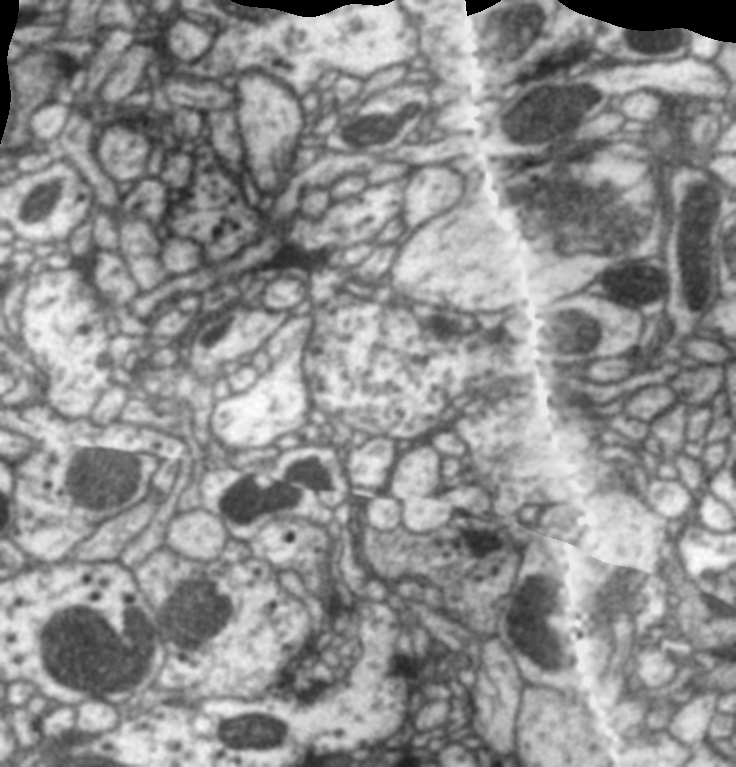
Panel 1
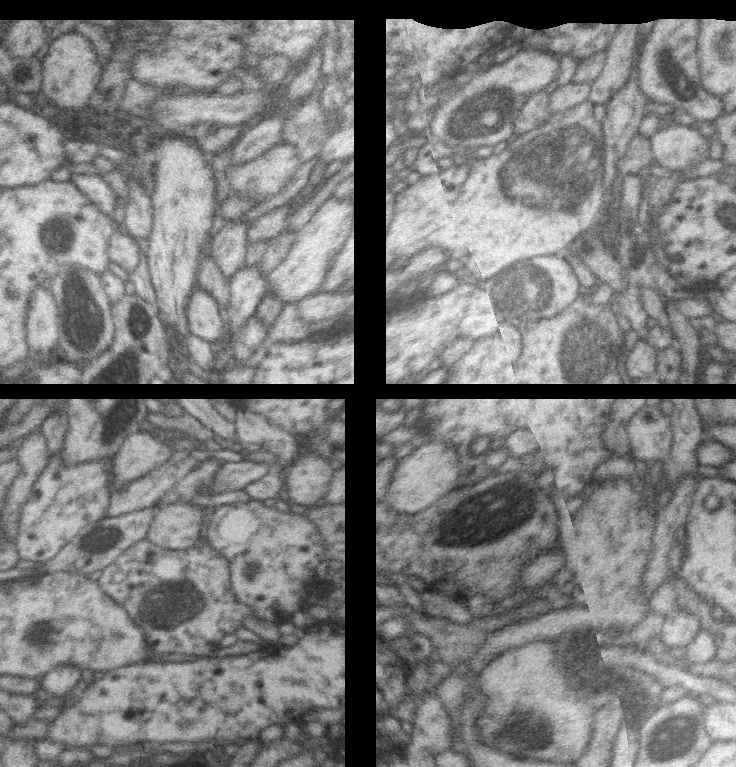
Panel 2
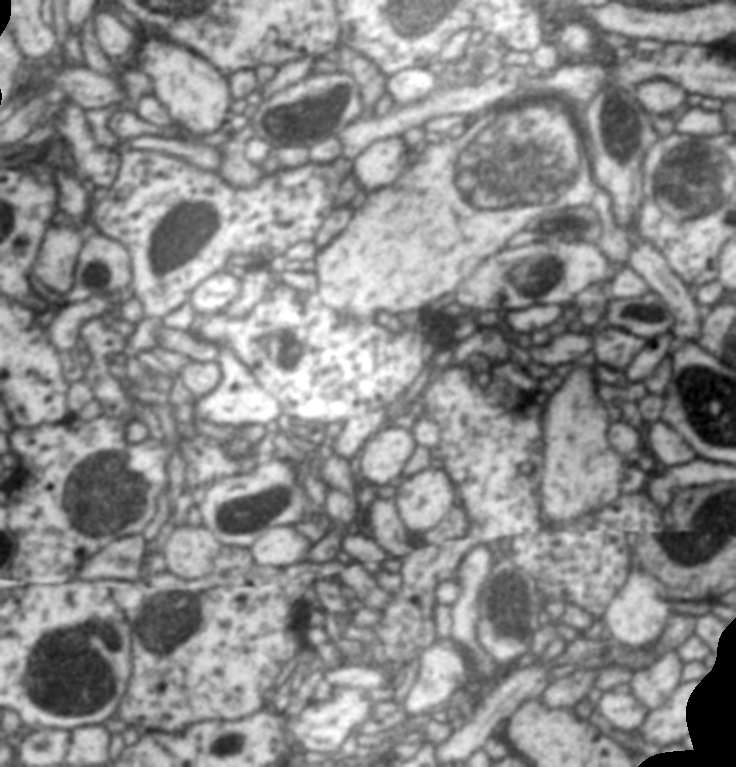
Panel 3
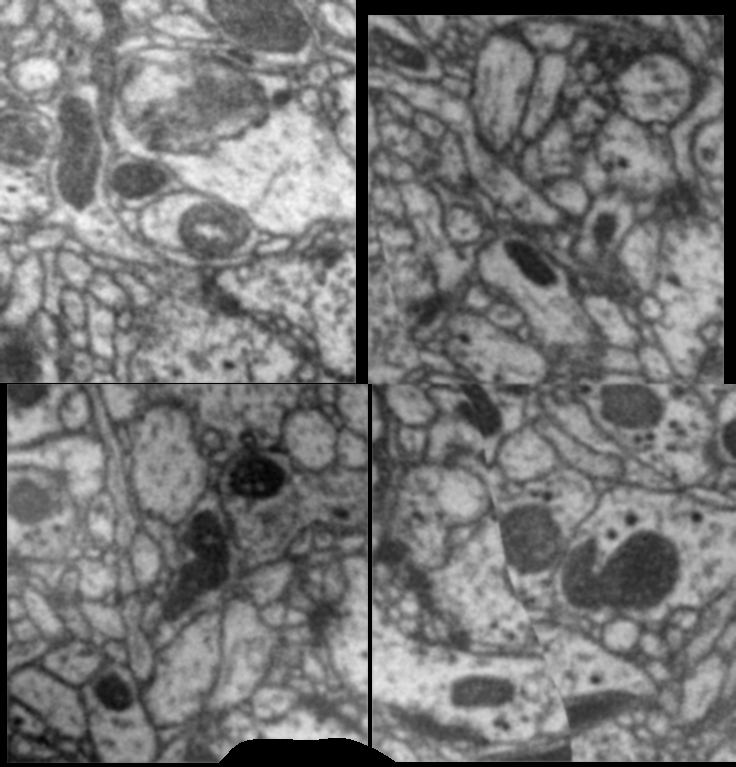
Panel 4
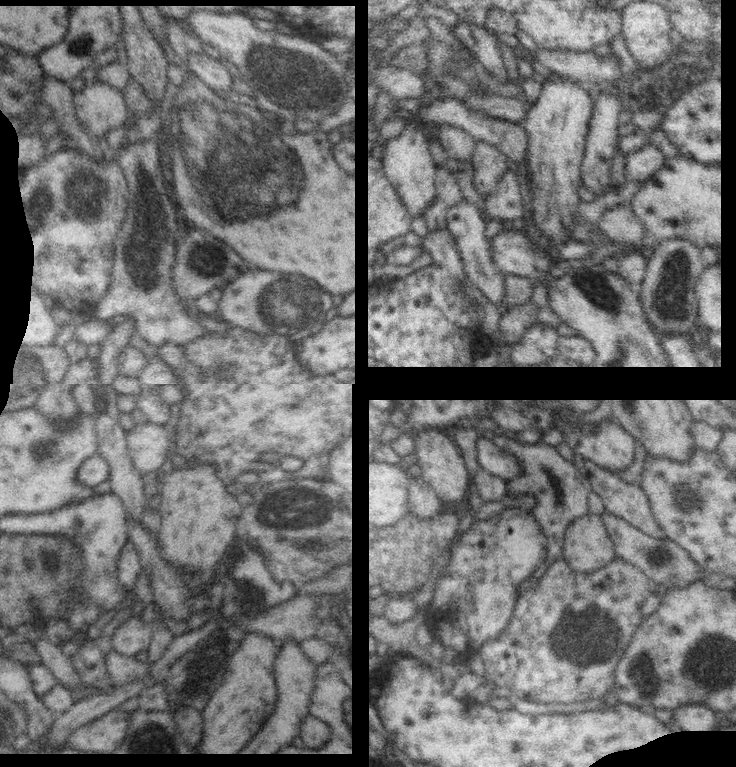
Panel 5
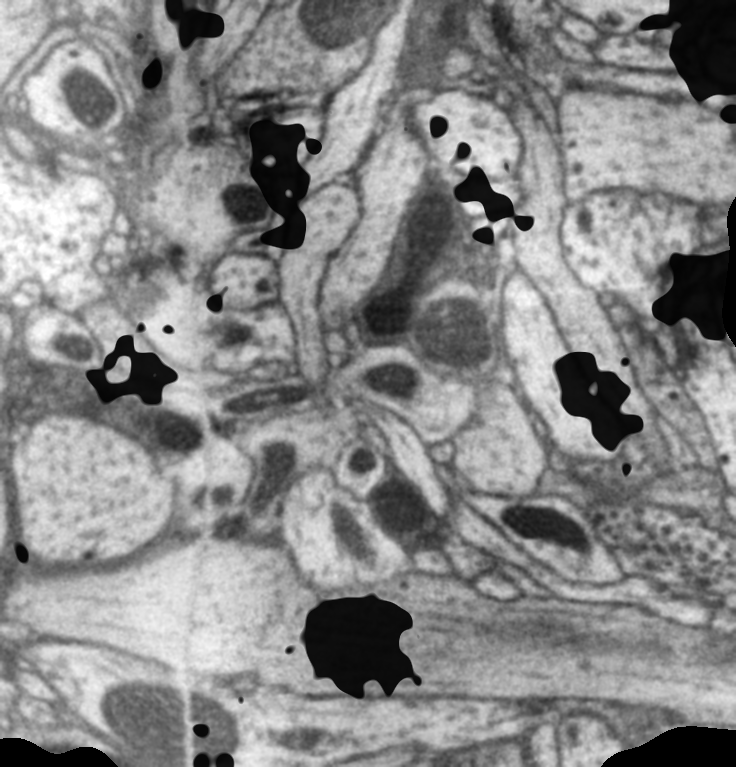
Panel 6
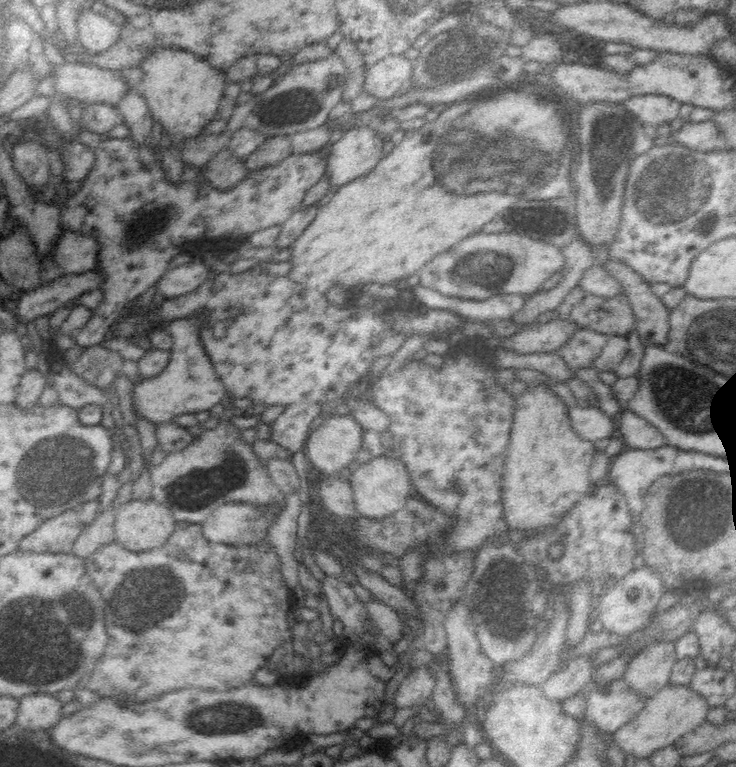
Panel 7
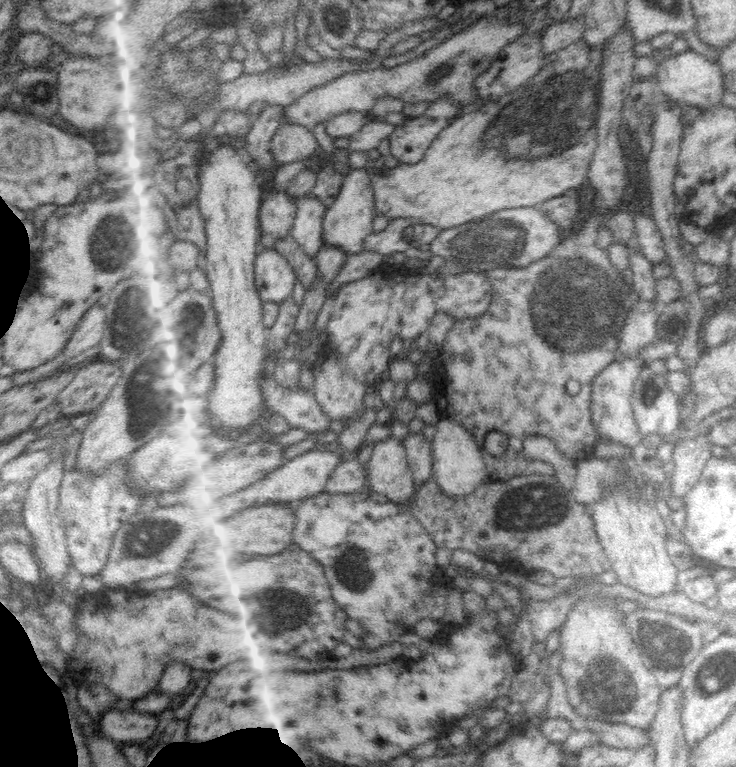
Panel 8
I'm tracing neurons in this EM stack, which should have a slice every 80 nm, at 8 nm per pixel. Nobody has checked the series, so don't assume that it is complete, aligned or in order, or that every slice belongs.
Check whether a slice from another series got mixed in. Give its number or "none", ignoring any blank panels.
6

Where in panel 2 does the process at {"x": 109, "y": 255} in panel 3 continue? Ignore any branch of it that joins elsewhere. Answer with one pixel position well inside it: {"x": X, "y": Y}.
{"x": 123, "y": 251}

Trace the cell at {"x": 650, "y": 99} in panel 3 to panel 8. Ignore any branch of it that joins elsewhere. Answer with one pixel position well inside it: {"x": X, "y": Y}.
{"x": 686, "y": 77}

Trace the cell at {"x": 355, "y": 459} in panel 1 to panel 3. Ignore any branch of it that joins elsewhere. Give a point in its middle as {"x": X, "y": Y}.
{"x": 354, "y": 432}

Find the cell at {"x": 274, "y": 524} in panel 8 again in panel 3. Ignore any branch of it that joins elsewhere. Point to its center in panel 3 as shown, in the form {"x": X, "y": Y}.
{"x": 189, "y": 554}

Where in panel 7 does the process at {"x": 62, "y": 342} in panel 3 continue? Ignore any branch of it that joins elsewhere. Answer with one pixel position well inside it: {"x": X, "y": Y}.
{"x": 42, "y": 301}

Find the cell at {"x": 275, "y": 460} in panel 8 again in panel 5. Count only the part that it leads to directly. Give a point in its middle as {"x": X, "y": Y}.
{"x": 628, "y": 501}

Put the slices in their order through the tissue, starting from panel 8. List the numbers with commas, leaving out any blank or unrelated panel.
8, 2, 5, 4, 1, 7, 3

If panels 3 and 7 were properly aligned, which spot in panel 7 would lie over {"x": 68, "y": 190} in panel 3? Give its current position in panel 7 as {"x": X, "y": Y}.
{"x": 36, "y": 180}

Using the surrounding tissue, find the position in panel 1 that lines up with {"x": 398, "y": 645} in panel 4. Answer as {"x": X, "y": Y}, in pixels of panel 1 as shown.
{"x": 340, "y": 690}

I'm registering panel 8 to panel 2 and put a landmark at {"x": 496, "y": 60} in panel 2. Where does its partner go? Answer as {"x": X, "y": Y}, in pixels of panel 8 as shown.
{"x": 467, "y": 17}

